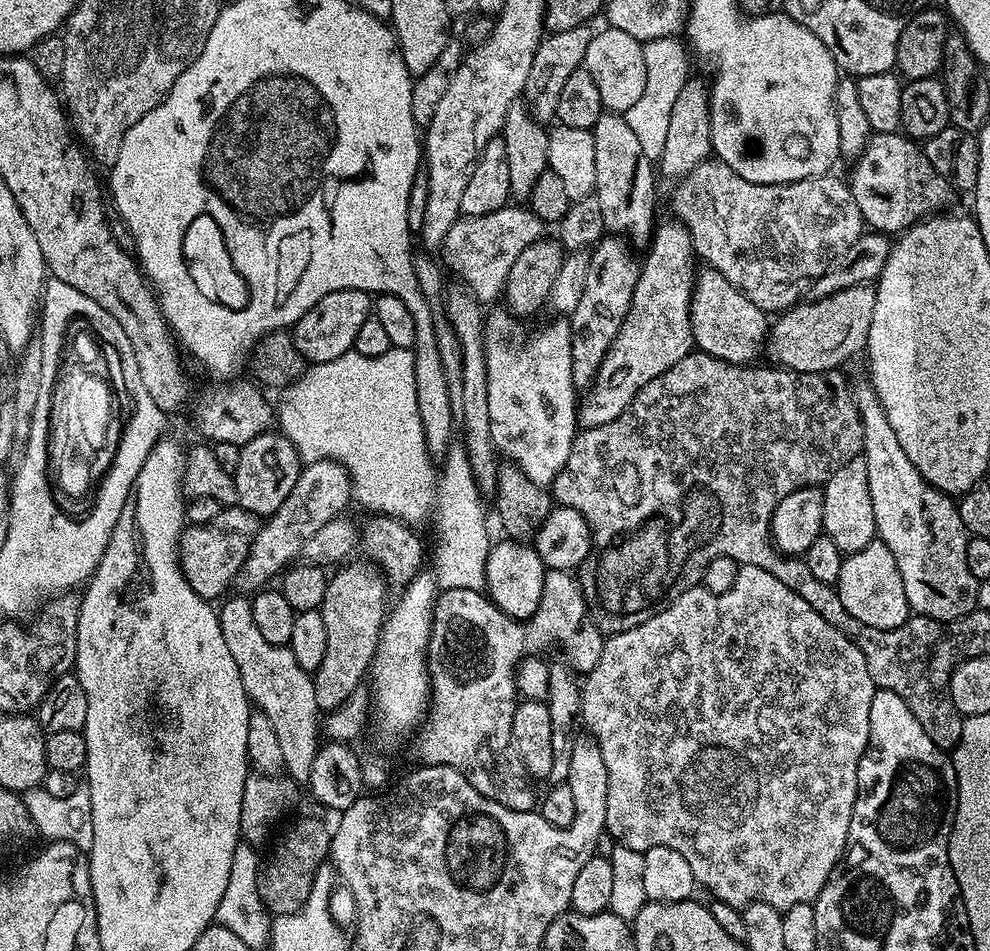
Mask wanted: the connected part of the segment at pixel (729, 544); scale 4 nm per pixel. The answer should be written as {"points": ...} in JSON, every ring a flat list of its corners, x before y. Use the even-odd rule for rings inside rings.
{"points":[[693,350,688,353,686,358,682,358,674,366,670,366,670,370,666,370,662,374,658,374,658,378,654,378,650,382,646,382,646,386,642,386,642,390,638,390,638,394,634,394,634,398,630,402,630,406,620,408,618,418,614,418,614,422,606,422,597,428,584,428,572,441,572,449,570,450,570,458,566,458,566,464,562,466,556,479,550,485,551,499,557,505,565,508,573,508,578,510,586,518,588,529,592,532,592,548,588,552,588,557,580,563,578,569,578,579,580,581,580,589,584,595,584,601,588,607,590,618,595,624,606,626,606,618,610,620,610,614,606,614,606,602,602,600,602,582,604,578,612,584,621,584,622,586,640,586,646,579,642,574,642,570,634,570,634,560,644,560,642,554,642,540,644,540,644,532,648,530,648,526,644,524,644,520,648,518,650,512,654,512,656,508,664,510,664,512,674,512,676,504,680,500,680,494,686,486,692,486,694,480,702,482,702,484,710,484,720,496,728,496,728,468,724,470,724,464,720,466,718,462,730,462,730,460,744,460,750,468,754,468,760,476,760,488,756,490,746,490,746,496,752,498,750,502,750,526,730,526,730,532,726,534,726,550,728,553,726,558,732,558,737,561,740,566,749,564,750,566,764,566,769,562,768,559,774,556,774,548,770,543,770,529,772,526,772,512,776,508,776,503,782,496,790,494,799,488,807,488,809,486,824,486,830,477,839,467,845,465,845,461,852,460,861,455,864,443,862,442,862,422,860,414,856,411,853,393,850,388,844,385,844,380,839,375,839,371,833,370,827,372,789,372,787,368,779,366,767,366,768,368,756,368,757,366,741,366,739,364,724,364,718,358,714,358,710,354,699,350]]}

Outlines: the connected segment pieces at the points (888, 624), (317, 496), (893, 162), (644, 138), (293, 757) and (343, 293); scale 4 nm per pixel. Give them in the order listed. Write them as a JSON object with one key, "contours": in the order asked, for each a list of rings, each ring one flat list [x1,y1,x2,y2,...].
{"contours":[[[878,538,864,549,844,556,834,587,846,614,858,618,858,622,866,626,885,632,908,621,910,609,906,586,902,586,902,574,898,574,898,562,894,562,894,554,890,554]],[[319,460,307,465,301,471,298,482,294,482,294,490,290,490,286,502,282,502,275,514,267,517,257,527,252,544,248,547,246,573,248,572,249,578,256,580,272,572,279,573,299,555,304,543,314,538,314,534,318,534,322,526,326,526,326,522,345,511,343,508,351,500,352,483,348,472,340,464,332,460]],[[899,131,872,135,854,167,850,179,852,197,865,225,880,234,899,234,929,216,943,213,954,195,951,182,930,166,923,147]],[[667,36,643,41,643,45,642,58,648,64,646,90,642,90,642,98,638,98,638,102,634,102,634,106,630,106,630,110,623,113,623,118,630,126,630,130,634,130,635,136,638,137,638,143,642,145,642,154,646,154,648,160,656,162,662,154,662,146,666,146,666,134,670,127,670,110,674,110,674,98,678,98,678,90,682,90,684,81,689,79,690,72,688,72,688,62,684,58,686,44,683,39]],[[247,595,245,597,230,597,224,605,219,605,218,615,222,626,222,638,226,638,226,646,238,666,248,699,255,707,256,704,260,707,259,711,272,724,274,734,277,735,278,746,282,748,285,765,291,766,291,764,298,763,299,760,302,762,301,765,311,764,318,747,318,739,316,740,316,732,318,736,318,720,316,724,318,709,312,685,313,677,306,670,302,670,302,666,298,666,291,647,283,644,271,644,266,642,266,638,262,638,262,634,258,634,258,626,254,626,254,614]],[[338,290,326,294,322,302,315,304,298,322,292,325,290,335,298,354,303,356,309,365,322,362,334,362,342,354,352,351,354,337,357,336,362,322,373,315,374,300,371,295,362,290]]]}

